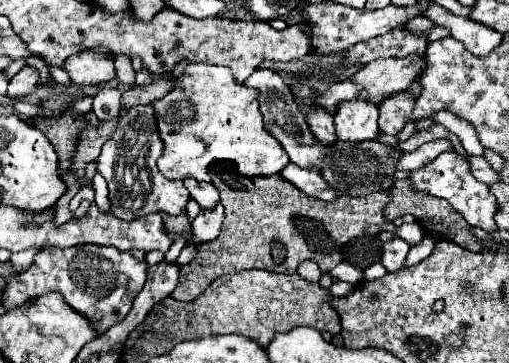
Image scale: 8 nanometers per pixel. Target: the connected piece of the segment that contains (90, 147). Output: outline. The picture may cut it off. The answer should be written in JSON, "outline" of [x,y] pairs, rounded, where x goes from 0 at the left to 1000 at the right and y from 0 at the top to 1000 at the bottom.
{"outline":[[[224,325],[224,331],[216,331],[216,336],[200,336],[196,353],[169,347],[169,353],[161,358],[161,375],[157,375],[149,424],[145,424],[145,435],[141,435],[141,463],[153,468],[153,485],[157,485],[161,507],[169,501],[169,496],[165,496],[165,457],[196,424],[196,408],[200,408],[200,397],[208,391],[208,380],[220,369],[220,358],[228,353],[228,336],[232,336],[232,325]]]}

